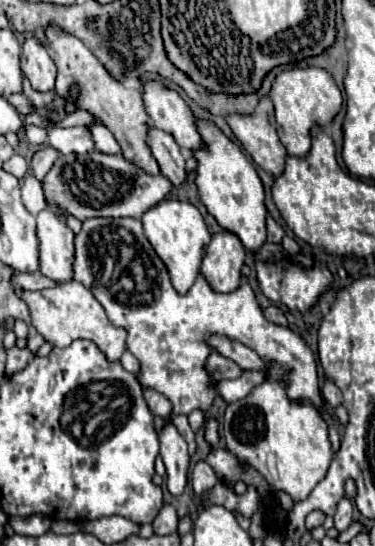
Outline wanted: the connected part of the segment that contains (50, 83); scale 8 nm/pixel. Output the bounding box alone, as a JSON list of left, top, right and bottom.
[22,38,58,92]

